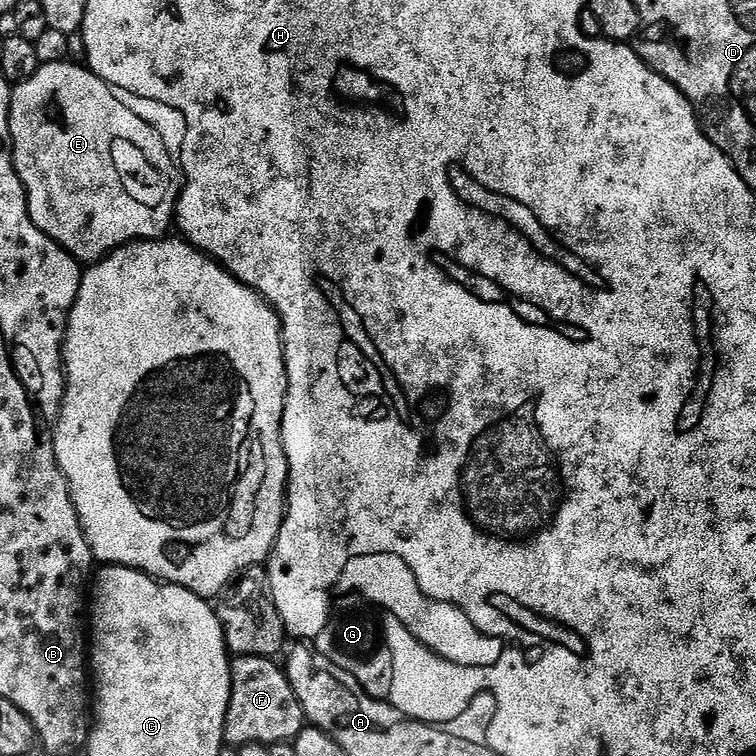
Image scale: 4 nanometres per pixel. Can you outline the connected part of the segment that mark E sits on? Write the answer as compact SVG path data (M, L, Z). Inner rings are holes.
M61 62L56 64L40 64L39 68L31 77L23 82L17 83L12 89L12 110L10 113L10 123L8 129L12 135L11 143L24 144L28 151L28 168L32 172L24 172L22 179L24 187L29 190L44 188L48 195L48 204L52 209L38 216L40 229L49 236L54 243L65 248L78 262L95 262L112 252L116 248L121 248L123 244L130 244L133 240L158 240L166 233L166 222L169 212L174 208L172 199L178 193L178 185L172 177L172 168L168 164L168 156L164 156L164 147L160 145L158 139L148 127L133 114L128 112L128 108L123 108L121 104L116 104L112 96L108 96L108 88L104 88L102 78L98 78L92 69L83 63L70 64L71 62Z

